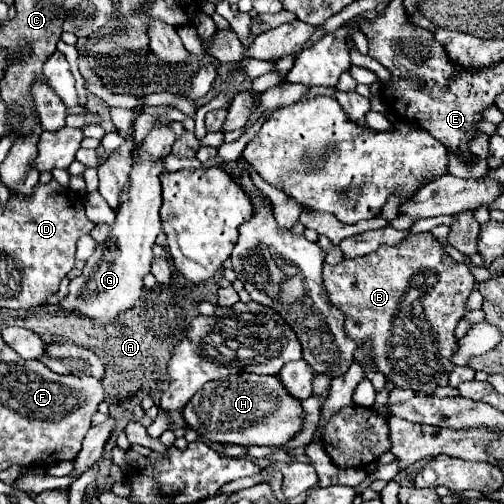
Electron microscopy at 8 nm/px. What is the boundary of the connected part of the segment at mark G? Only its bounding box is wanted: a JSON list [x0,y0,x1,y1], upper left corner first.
[58,115,176,323]

